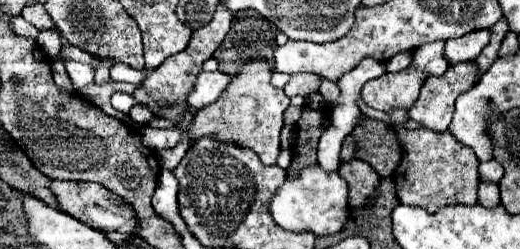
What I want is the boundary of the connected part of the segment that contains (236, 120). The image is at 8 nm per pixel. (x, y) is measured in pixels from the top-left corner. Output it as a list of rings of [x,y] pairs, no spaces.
[[[253,59],[241,65],[219,99],[195,113],[193,125],[187,129],[189,143],[201,137],[215,137],[219,141],[229,141],[243,149],[255,151],[263,165],[275,165],[281,151],[279,131],[283,127],[283,113],[289,107],[289,97],[283,93],[283,89],[271,85],[271,75],[273,67],[263,59]]]

